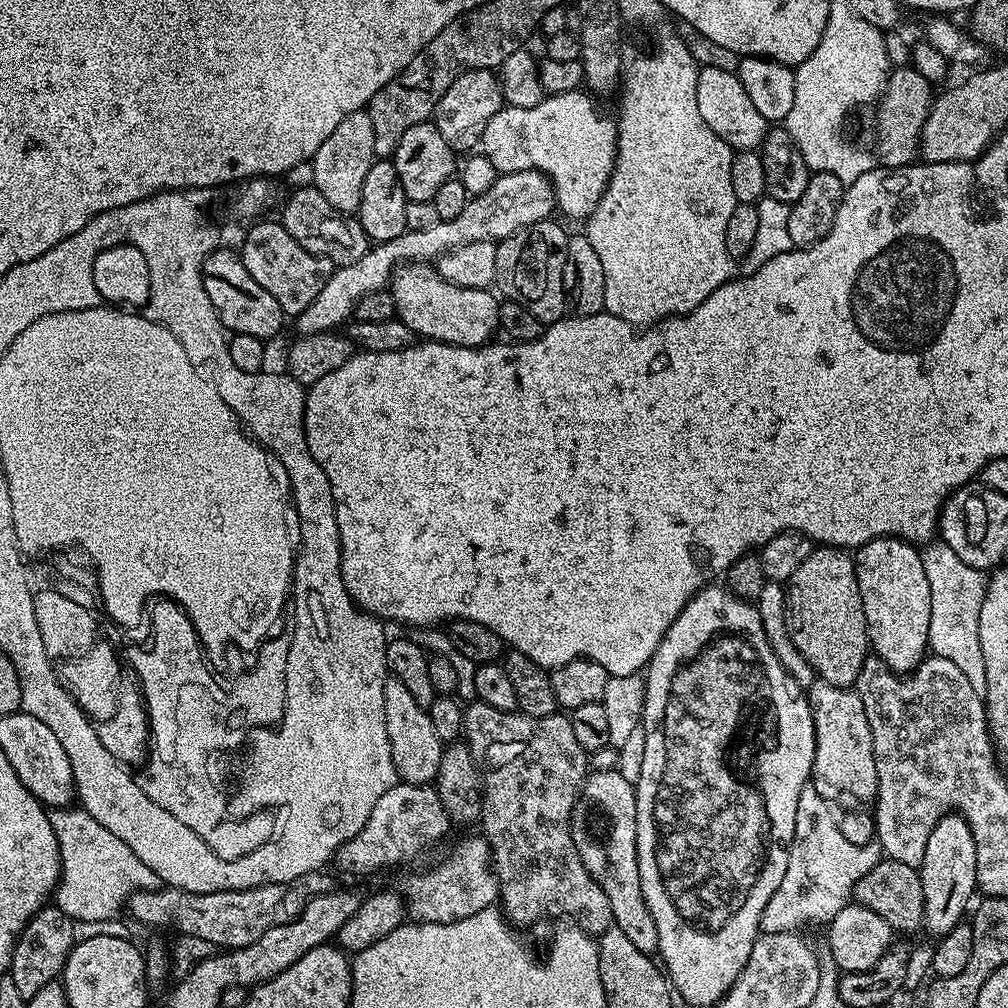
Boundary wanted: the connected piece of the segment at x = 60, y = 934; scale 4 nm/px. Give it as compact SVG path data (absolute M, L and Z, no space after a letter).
M45 906L30 918L30 922L22 929L20 935L16 937L16 946L12 955L12 966L10 974L14 978L14 986L18 986L18 991L22 993L24 1000L34 998L34 994L38 994L38 990L42 990L42 986L46 986L49 982L60 980L68 956L72 952L73 944L77 943L76 936L77 925L58 907Z

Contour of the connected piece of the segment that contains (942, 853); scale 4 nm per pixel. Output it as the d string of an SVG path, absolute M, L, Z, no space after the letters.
M949 814L943 816L930 830L930 842L926 842L926 854L922 858L918 869L922 878L922 898L924 899L924 926L923 931L929 932L932 938L945 936L955 924L961 923L969 911L968 899L972 896L972 891L977 891L976 883L976 843L974 834L970 826L964 821L963 816L959 814Z

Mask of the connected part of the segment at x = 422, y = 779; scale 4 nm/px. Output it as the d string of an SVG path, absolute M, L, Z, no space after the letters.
M389 675L384 681L384 709L386 710L386 734L390 738L390 754L394 758L396 775L406 784L431 785L438 774L445 745L434 734L434 722L430 722L428 709L414 702L410 690Z

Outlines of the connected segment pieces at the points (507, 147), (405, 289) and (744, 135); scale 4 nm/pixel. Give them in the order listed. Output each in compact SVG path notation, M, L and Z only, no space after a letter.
M577 90L557 96L545 95L543 100L530 109L505 106L498 114L494 114L494 118L490 118L490 122L486 122L486 130L482 134L482 154L493 163L497 173L511 174L526 170L542 173L552 183L555 207L559 211L561 208L570 219L580 221L591 216L598 206L616 161L617 121L613 117L611 120L608 116L600 116L591 98L587 91Z
M409 262L396 269L390 291L396 307L395 319L400 320L417 337L437 344L453 344L478 348L497 335L500 326L500 305L489 289L454 286L442 278L435 267L428 262Z
M705 65L697 71L696 77L698 81L695 86L695 98L698 103L698 114L710 126L710 130L722 138L734 150L751 151L761 147L770 128L769 121L764 119L758 110L754 109L754 104L750 100L750 96L746 94L746 90L742 89L741 80L737 78L736 74Z

